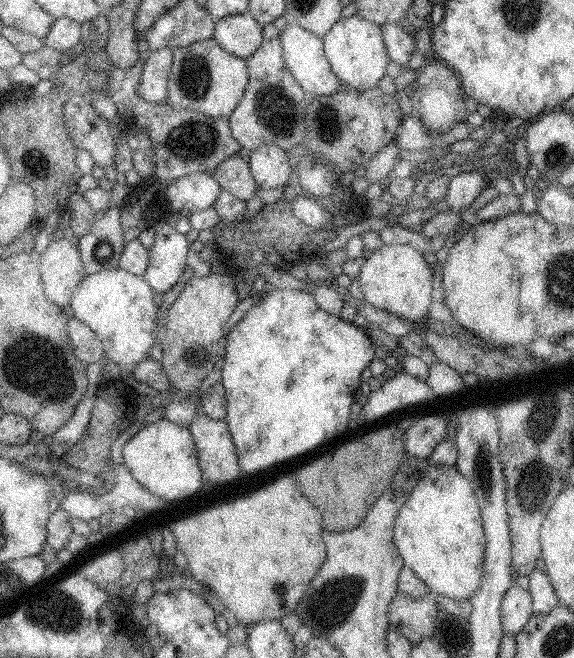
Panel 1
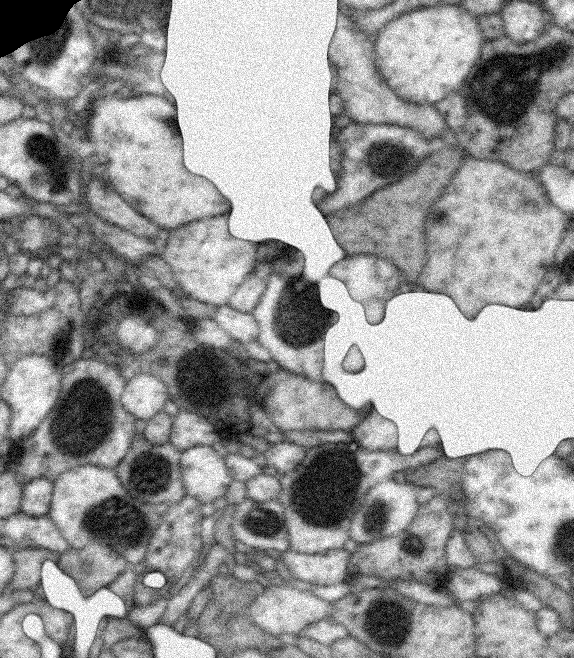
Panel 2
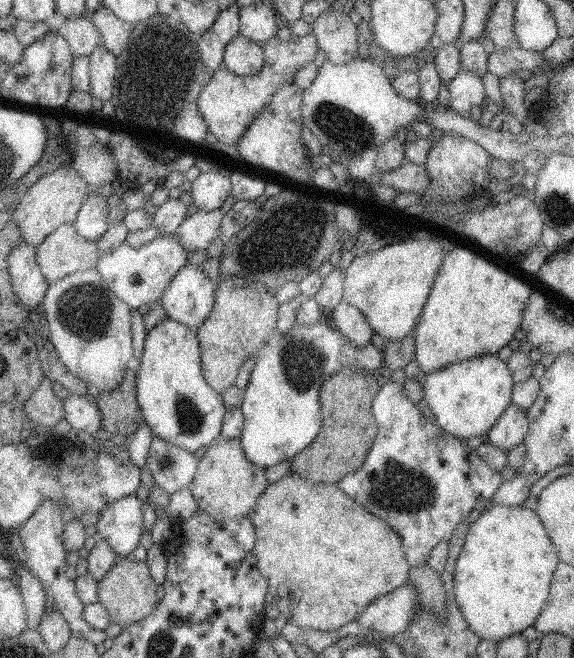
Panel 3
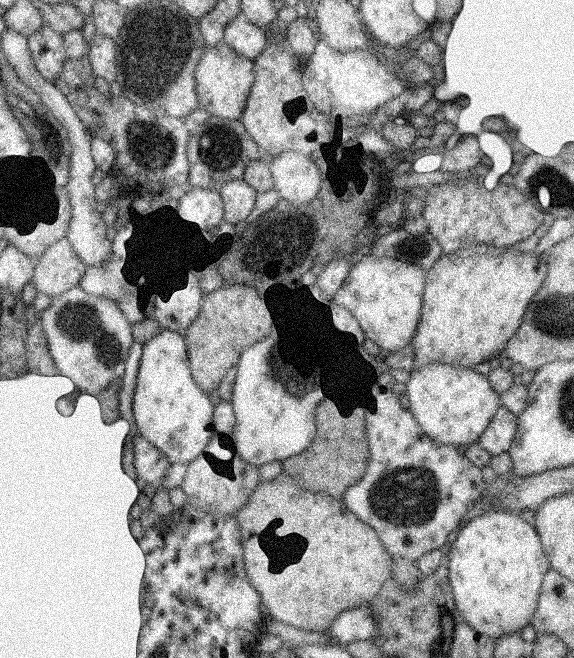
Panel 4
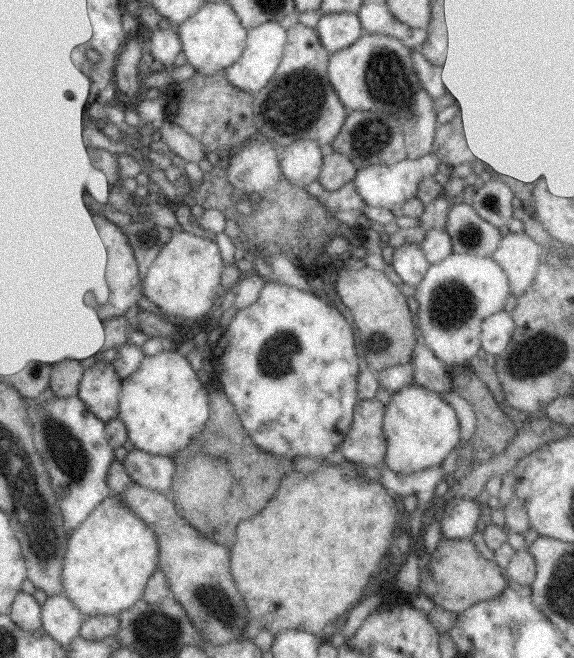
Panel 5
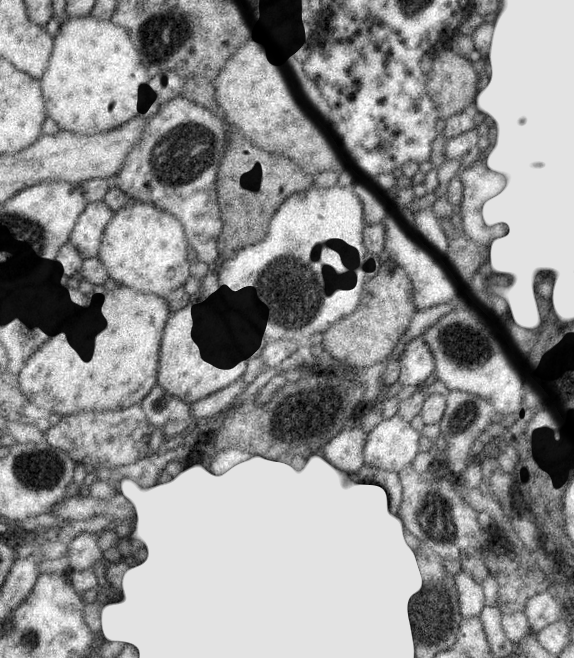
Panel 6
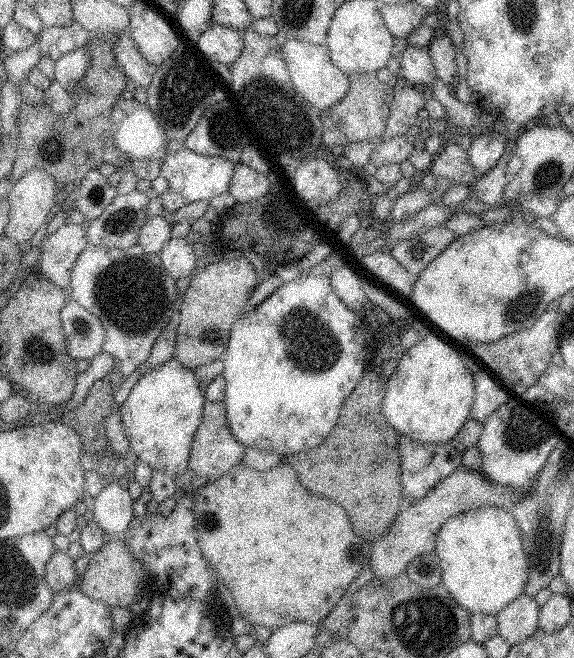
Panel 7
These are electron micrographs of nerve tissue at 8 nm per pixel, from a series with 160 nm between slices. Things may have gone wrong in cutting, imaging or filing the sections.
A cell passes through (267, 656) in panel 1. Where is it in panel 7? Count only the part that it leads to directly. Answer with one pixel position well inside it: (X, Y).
(291, 642)

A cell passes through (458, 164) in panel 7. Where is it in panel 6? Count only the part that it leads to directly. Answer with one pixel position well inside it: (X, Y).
(85, 550)

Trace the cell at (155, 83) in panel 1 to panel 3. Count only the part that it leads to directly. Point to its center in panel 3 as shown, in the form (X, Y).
(104, 64)

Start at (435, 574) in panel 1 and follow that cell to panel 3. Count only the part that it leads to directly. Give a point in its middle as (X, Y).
(502, 582)

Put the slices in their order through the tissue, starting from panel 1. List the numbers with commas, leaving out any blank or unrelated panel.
1, 5, 7, 2, 6, 4, 3

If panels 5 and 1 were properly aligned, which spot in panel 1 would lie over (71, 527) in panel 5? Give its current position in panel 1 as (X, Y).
(495, 509)

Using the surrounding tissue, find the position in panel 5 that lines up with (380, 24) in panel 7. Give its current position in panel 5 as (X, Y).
(185, 16)

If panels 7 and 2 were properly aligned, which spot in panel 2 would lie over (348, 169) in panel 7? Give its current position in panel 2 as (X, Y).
(99, 332)

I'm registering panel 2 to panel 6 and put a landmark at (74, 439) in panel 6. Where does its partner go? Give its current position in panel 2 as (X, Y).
(91, 178)

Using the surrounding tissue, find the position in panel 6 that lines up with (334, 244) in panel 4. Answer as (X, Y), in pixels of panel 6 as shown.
(247, 407)

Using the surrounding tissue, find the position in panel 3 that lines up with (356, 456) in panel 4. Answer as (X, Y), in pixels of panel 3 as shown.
(359, 448)

